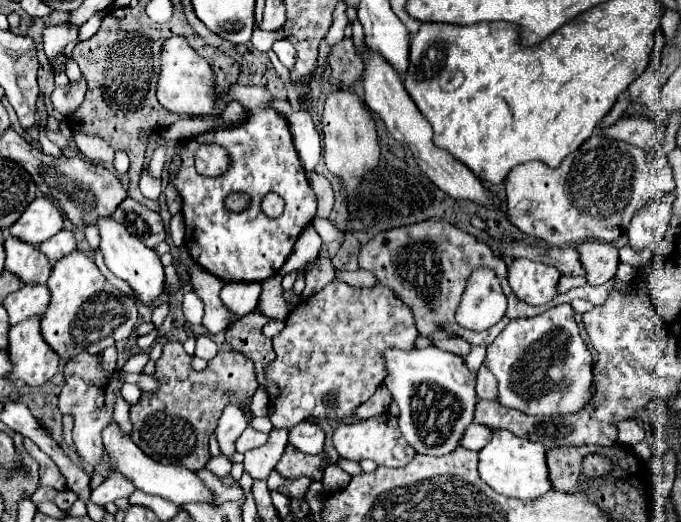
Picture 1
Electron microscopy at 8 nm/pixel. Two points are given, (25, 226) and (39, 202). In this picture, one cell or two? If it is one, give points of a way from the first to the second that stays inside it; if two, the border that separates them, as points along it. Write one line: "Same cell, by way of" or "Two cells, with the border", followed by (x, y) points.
Same cell, by way of (26, 227), (37, 220)

